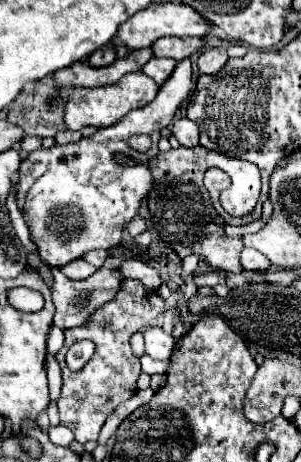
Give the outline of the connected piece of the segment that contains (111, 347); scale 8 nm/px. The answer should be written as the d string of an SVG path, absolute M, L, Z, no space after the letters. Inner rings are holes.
M124 280L124 288L120 288L112 304L104 304L104 308L100 308L100 312L96 312L96 316L92 316L88 324L80 328L64 330L66 342L62 350L56 354L56 360L60 362L60 368L62 368L62 378L64 378L62 394L58 400L58 412L60 424L72 430L78 442L94 442L108 414L112 414L120 402L128 400L136 392L140 360L132 354L130 336L138 332L140 328L152 324L152 320L162 312L164 312L164 300L156 292L148 292L136 280ZM82 338L92 340L96 344L96 352L82 370L72 372L66 366L64 356L68 346Z

